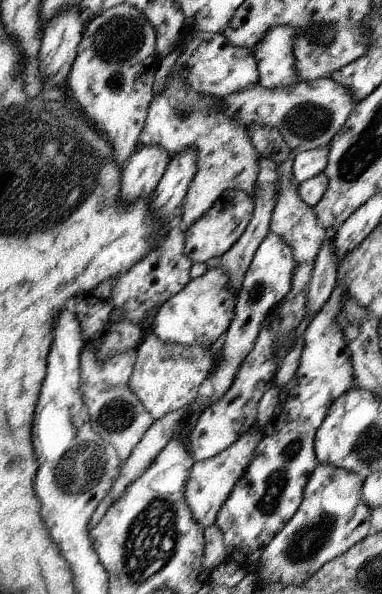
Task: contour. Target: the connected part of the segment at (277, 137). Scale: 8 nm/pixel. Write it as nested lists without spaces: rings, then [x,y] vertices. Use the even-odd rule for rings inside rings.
[[[251,125],[247,127],[247,131],[249,131],[254,145],[263,158],[271,159],[277,165],[280,165],[284,162],[284,157],[289,157],[291,154],[295,155],[291,147],[285,144],[282,133],[277,129]],[[282,154],[284,154],[284,157],[281,157]]]

